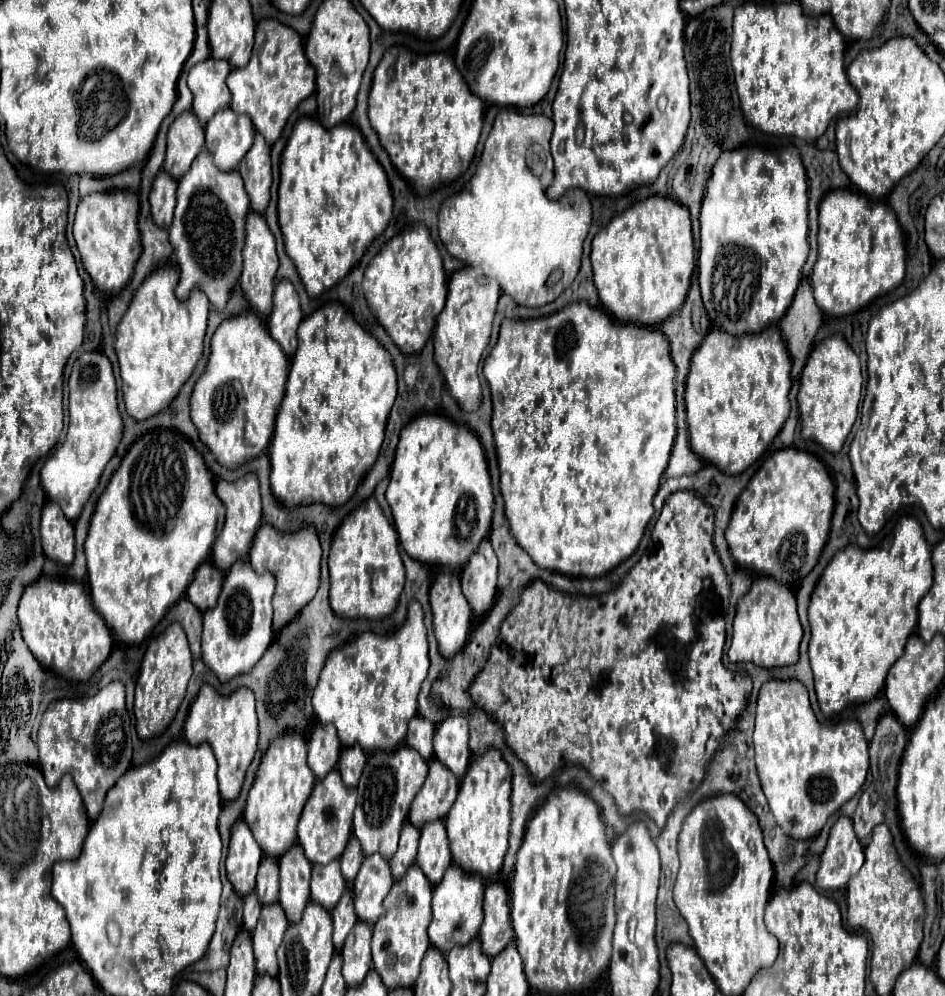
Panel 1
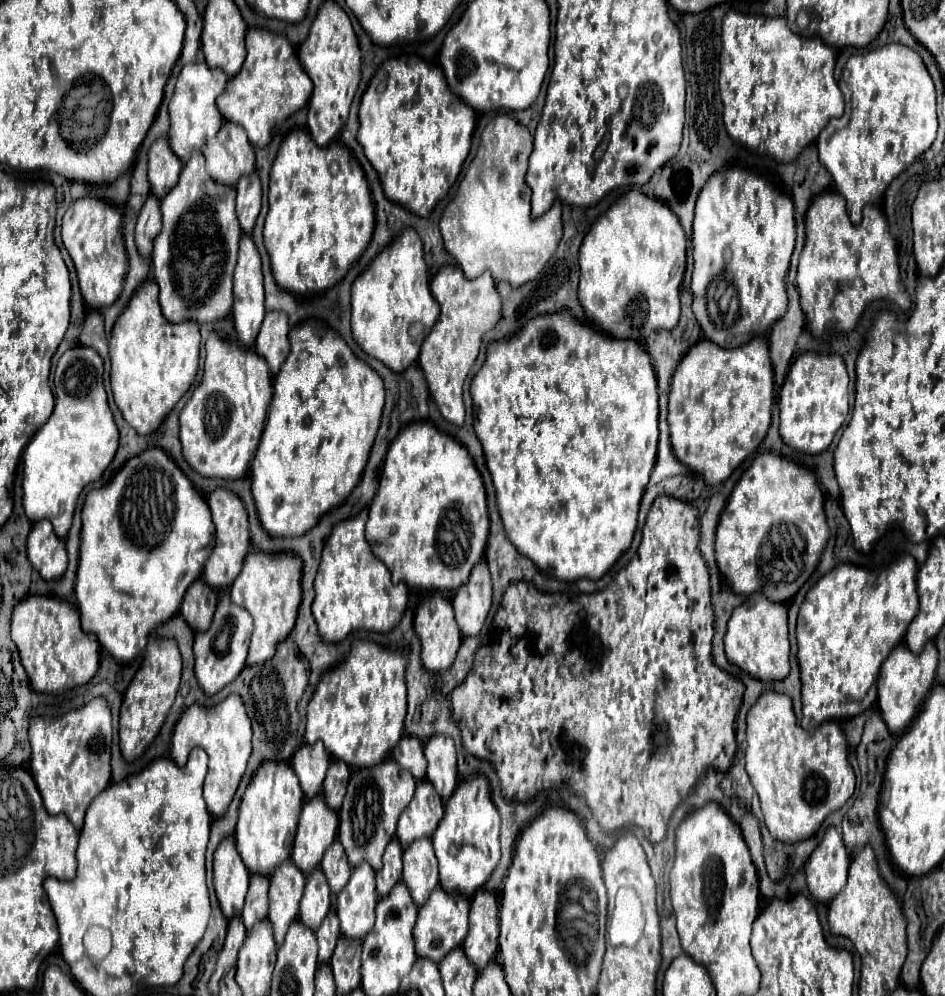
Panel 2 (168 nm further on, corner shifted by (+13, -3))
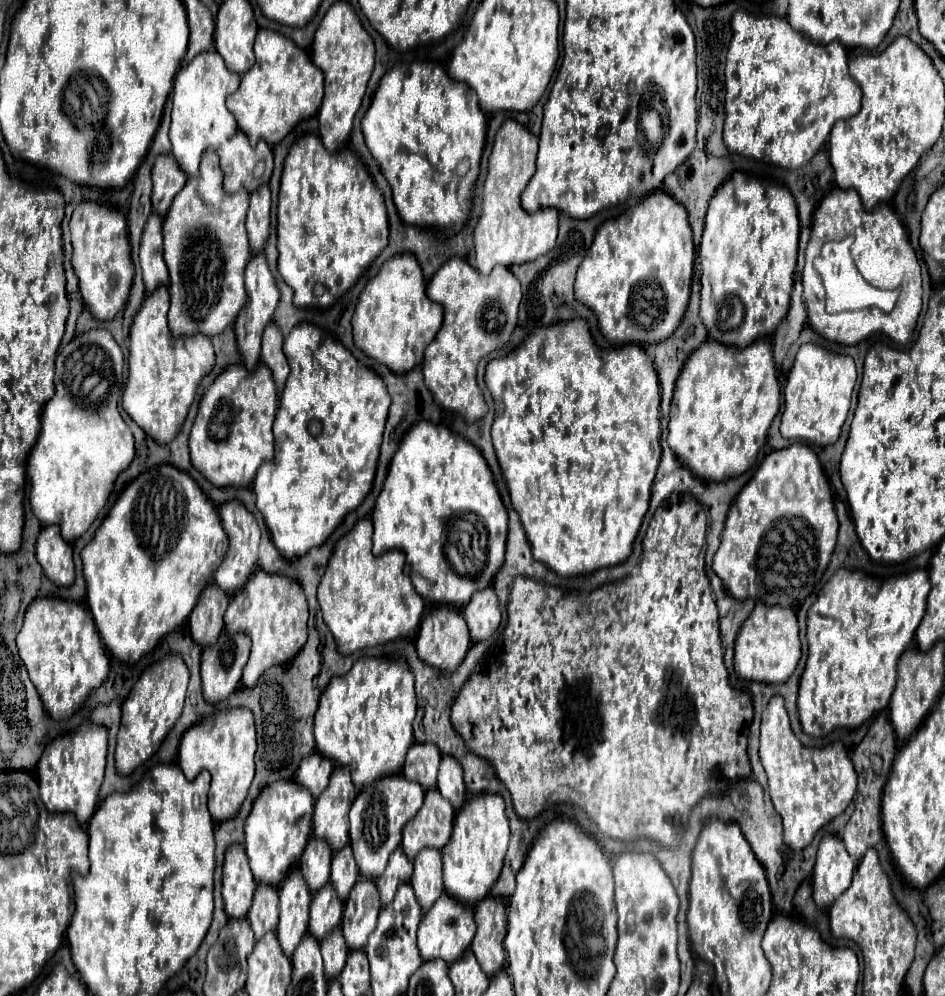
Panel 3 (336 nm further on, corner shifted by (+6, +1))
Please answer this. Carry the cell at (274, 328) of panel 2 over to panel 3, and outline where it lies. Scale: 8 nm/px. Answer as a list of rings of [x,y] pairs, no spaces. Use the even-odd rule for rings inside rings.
[[[268,324],[268,328],[264,330],[264,338],[262,338],[262,358],[260,360],[272,370],[278,392],[282,392],[284,382],[290,372],[290,366],[282,352],[282,342],[284,338],[282,338],[282,332],[276,328],[276,324]]]

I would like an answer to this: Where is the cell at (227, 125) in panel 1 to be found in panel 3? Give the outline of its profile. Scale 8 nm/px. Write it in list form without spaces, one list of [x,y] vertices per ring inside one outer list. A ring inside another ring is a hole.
[[[236,132],[236,136],[224,142],[218,148],[218,158],[226,194],[234,194],[240,188],[244,188],[246,192],[254,192],[262,184],[262,180],[254,178],[254,166],[260,160],[258,150],[250,146],[250,140],[244,132]]]

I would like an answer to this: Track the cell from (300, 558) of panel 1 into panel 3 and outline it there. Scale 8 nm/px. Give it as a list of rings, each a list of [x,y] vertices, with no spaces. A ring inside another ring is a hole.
[[[256,570],[248,584],[234,594],[228,610],[226,610],[226,630],[228,632],[244,632],[252,640],[250,658],[244,666],[242,688],[254,688],[260,676],[280,664],[288,664],[298,656],[308,638],[308,602],[304,592],[300,592],[296,580],[282,578],[278,574],[268,574],[264,570]]]

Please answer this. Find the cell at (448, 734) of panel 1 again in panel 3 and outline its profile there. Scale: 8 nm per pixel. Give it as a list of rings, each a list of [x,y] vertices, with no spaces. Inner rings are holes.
[[[442,756],[440,762],[440,774],[438,774],[438,790],[440,794],[450,800],[454,810],[460,810],[468,798],[464,778],[462,778],[462,768],[452,760],[452,756]]]

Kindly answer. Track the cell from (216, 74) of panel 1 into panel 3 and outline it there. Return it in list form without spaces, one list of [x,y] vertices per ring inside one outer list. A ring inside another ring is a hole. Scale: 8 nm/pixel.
[[[216,50],[200,52],[188,66],[184,66],[174,80],[172,94],[172,124],[170,124],[170,142],[172,156],[178,162],[180,170],[188,176],[196,176],[200,158],[204,150],[216,150],[224,140],[232,138],[238,130],[238,124],[232,112],[226,108],[226,98],[234,94],[240,86],[240,74],[230,72]]]

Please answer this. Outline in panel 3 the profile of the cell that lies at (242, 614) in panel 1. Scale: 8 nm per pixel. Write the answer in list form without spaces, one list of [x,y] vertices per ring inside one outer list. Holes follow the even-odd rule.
[[[222,632],[214,648],[202,650],[202,694],[210,704],[226,700],[238,690],[250,640],[244,634]]]

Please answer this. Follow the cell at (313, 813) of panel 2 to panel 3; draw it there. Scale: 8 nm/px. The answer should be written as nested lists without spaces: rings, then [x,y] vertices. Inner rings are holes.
[[[312,836],[300,860],[300,870],[312,894],[330,882],[330,860],[332,860],[332,850],[328,848],[328,844]]]

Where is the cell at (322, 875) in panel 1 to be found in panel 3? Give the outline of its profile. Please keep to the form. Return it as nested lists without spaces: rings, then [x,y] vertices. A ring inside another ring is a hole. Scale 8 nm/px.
[[[326,884],[312,898],[308,932],[320,942],[336,926],[340,926],[340,922],[342,922],[342,902],[338,900],[332,884]]]

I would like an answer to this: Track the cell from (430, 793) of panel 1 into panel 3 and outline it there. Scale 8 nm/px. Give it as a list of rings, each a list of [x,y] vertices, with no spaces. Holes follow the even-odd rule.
[[[436,788],[428,790],[420,812],[404,826],[402,850],[410,860],[424,848],[442,850],[452,836],[452,822],[452,804],[448,804],[448,800],[444,800]]]

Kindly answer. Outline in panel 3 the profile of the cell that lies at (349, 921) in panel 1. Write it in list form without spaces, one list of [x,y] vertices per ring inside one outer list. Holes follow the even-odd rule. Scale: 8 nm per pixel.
[[[336,928],[332,934],[328,934],[322,942],[320,942],[320,948],[322,948],[322,958],[324,958],[324,974],[326,978],[336,978],[344,964],[346,964],[346,958],[348,958],[348,948],[346,948],[346,942],[344,942],[344,936],[340,932],[340,928]]]

